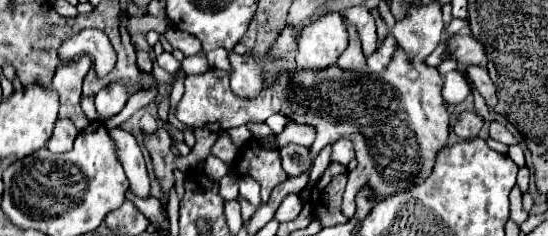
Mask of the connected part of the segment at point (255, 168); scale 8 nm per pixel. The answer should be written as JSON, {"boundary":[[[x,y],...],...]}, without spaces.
{"boundary":[[[253,140],[251,144],[245,146],[243,156],[247,158],[247,164],[249,164],[247,174],[261,184],[261,198],[263,198],[263,202],[267,202],[271,190],[289,178],[285,174],[285,170],[281,168],[279,152],[265,150],[265,148],[261,148],[259,142]]]}

